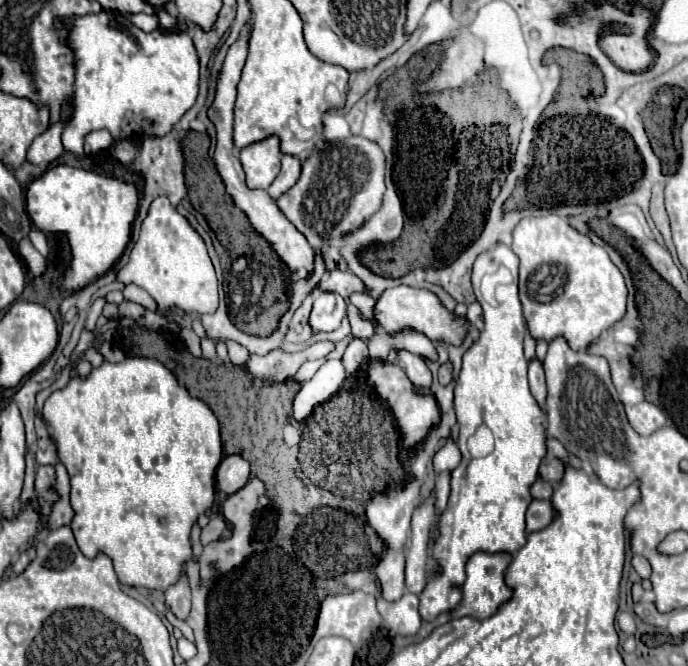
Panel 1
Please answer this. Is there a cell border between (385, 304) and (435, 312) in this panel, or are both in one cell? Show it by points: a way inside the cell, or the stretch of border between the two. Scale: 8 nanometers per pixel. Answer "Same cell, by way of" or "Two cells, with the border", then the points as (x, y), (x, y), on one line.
Same cell, by way of (387, 306)

